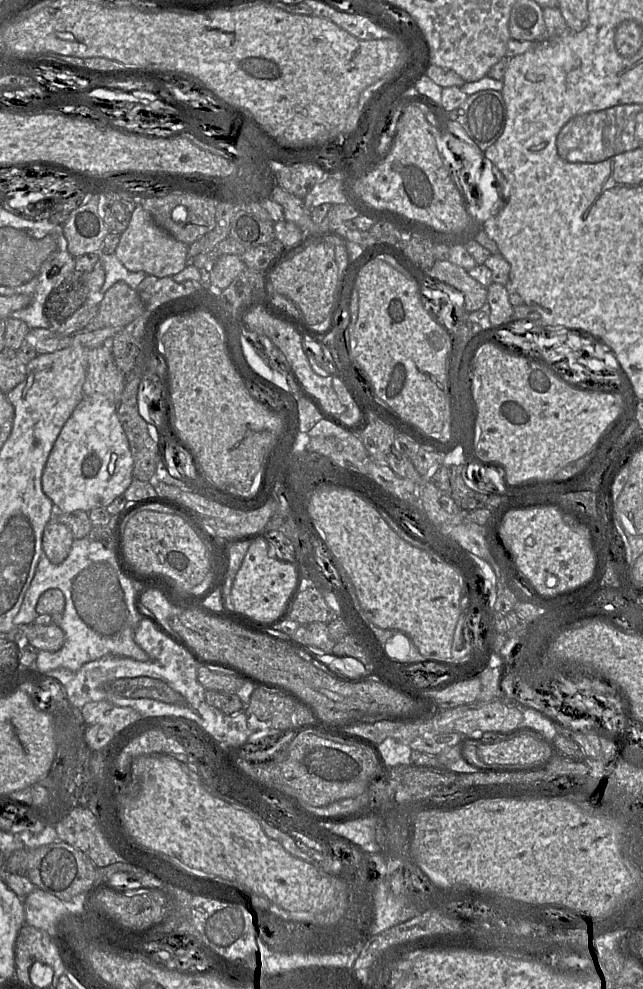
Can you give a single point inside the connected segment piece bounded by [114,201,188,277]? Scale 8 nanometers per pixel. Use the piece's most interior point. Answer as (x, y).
(144, 246)

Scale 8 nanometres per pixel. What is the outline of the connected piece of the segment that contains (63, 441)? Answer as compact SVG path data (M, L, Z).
M101 394L84 396L62 427L48 456L42 473L44 493L56 506L56 511L70 513L76 510L89 512L107 507L122 495L133 480L133 458L129 442L117 414L117 403Z

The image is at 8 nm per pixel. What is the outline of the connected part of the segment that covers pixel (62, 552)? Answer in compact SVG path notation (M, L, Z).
M53 516L43 530L42 550L52 563L60 564L67 558L73 541L70 528Z

